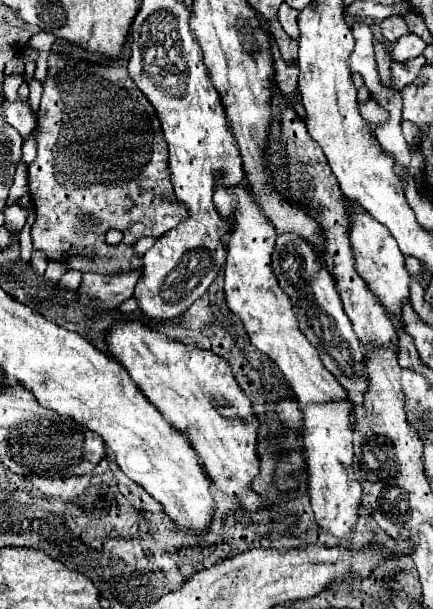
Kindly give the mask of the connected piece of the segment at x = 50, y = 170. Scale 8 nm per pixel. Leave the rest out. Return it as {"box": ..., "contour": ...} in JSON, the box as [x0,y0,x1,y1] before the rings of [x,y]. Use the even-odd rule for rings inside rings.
{"box":[27,54,185,274],"contour":[[[49,54],[49,74],[43,84],[43,98],[41,98],[41,110],[39,110],[39,140],[37,140],[37,158],[29,164],[27,168],[27,178],[29,178],[29,194],[35,206],[35,222],[31,226],[31,238],[33,238],[33,248],[41,252],[47,260],[53,262],[67,262],[69,270],[79,270],[79,272],[97,272],[97,274],[121,274],[121,272],[131,272],[131,270],[141,270],[141,258],[135,256],[133,244],[143,238],[143,236],[155,236],[159,238],[161,234],[169,232],[173,226],[181,222],[185,216],[185,210],[177,206],[177,200],[173,198],[173,186],[171,186],[171,174],[169,174],[169,164],[167,164],[167,146],[163,140],[161,124],[159,118],[141,94],[141,90],[135,86],[135,82],[129,78],[127,68],[123,66],[95,66],[87,62],[73,62],[69,58],[61,58],[59,54]],[[107,230],[119,230],[123,234],[123,240],[117,246],[109,246],[105,242]],[[119,248],[121,252],[117,256],[111,256],[111,250]]]}

